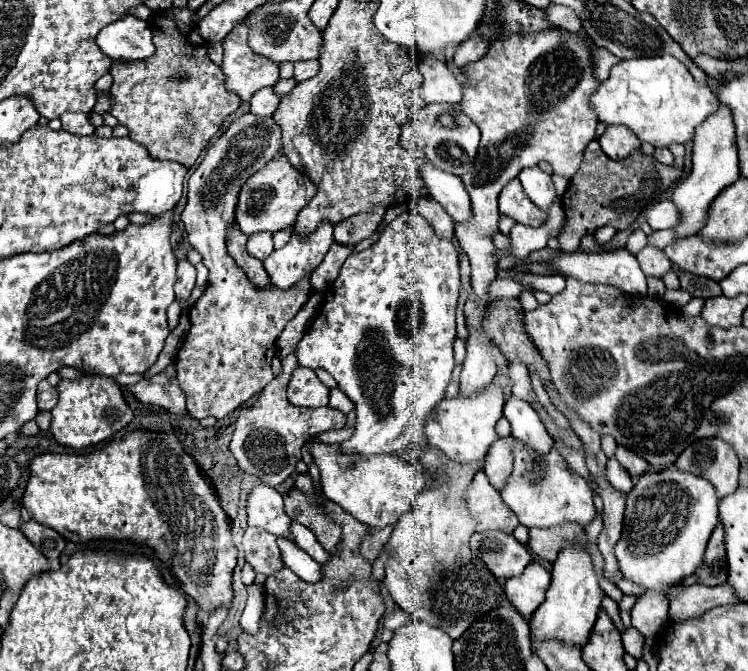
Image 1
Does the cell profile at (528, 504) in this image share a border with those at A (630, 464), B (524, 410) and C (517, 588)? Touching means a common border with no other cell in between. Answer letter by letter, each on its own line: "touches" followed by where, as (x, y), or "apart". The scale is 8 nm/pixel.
A: apart
B: touches (533, 448)
C: apart

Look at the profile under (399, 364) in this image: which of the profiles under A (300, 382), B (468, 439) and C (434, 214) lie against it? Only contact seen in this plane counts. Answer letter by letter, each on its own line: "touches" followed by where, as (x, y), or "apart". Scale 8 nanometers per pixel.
A: touches (306, 367)
B: touches (427, 418)
C: touches (433, 227)

